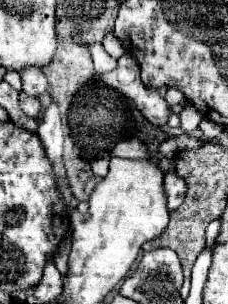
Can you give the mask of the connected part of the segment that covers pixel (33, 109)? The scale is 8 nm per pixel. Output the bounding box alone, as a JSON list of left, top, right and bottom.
[20,91,40,117]

